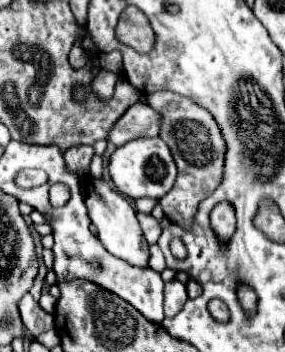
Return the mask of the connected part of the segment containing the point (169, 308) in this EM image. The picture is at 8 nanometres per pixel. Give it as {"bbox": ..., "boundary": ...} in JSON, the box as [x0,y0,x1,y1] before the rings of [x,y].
{"bbox":[164,281,188,317],"boundary":[[[168,281],[164,287],[164,315],[172,317],[180,311],[180,307],[184,307],[184,303],[188,301],[188,293],[186,293],[186,285],[180,281]]]}

